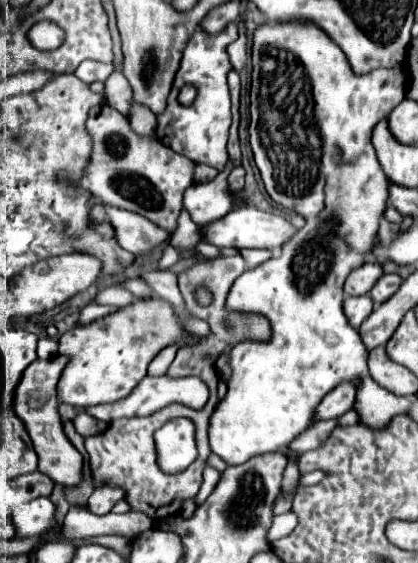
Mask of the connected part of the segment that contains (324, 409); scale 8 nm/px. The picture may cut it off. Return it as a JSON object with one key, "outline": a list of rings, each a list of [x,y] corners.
{"outline":[[[344,382],[342,386],[336,386],[334,390],[330,390],[318,404],[314,422],[340,418],[344,412],[348,412],[354,406],[354,394],[356,394],[356,390],[350,382]]]}

